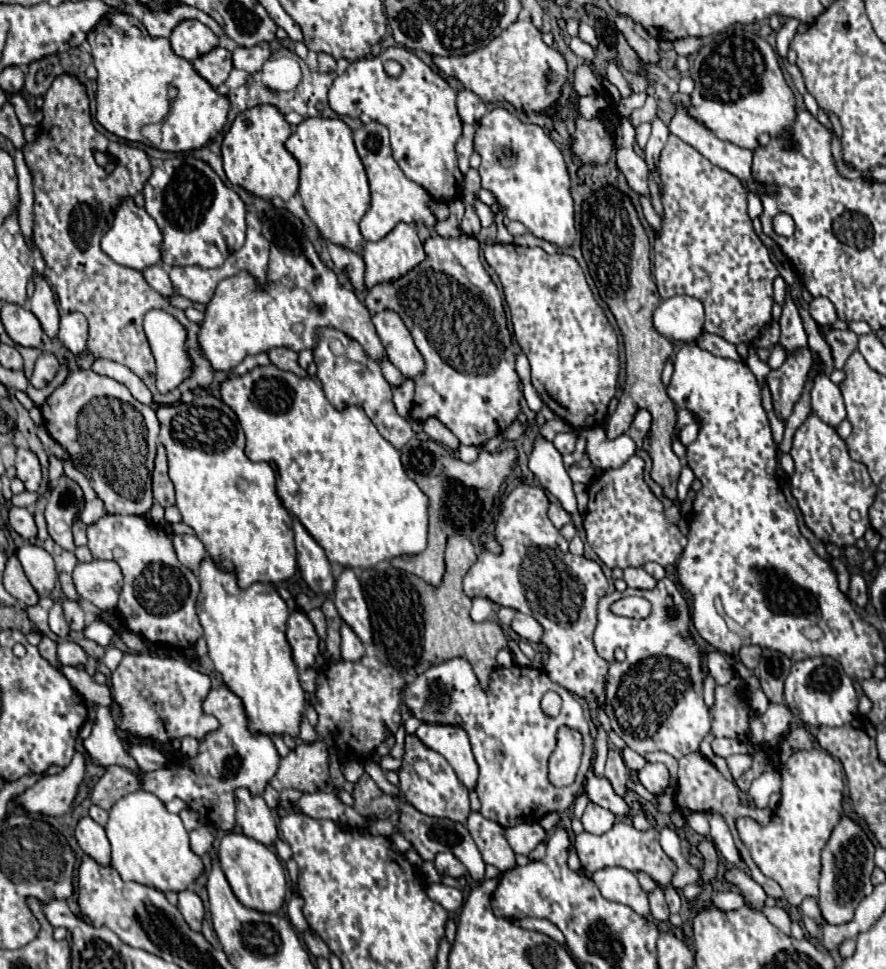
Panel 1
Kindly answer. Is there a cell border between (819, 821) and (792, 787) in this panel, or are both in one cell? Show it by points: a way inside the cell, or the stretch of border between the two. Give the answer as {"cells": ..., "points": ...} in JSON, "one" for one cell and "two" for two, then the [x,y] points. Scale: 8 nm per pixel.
{"cells":"one","points":[[804,802]]}

